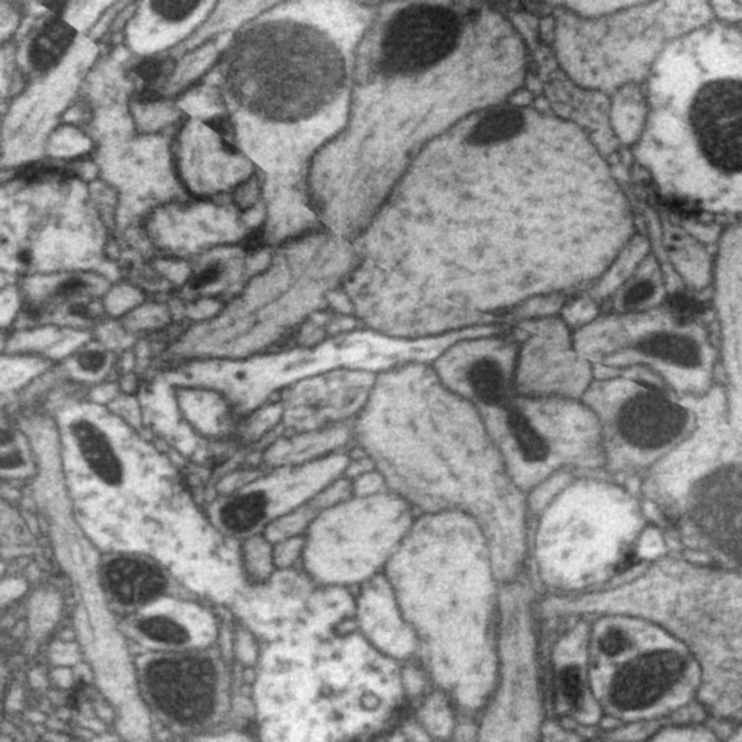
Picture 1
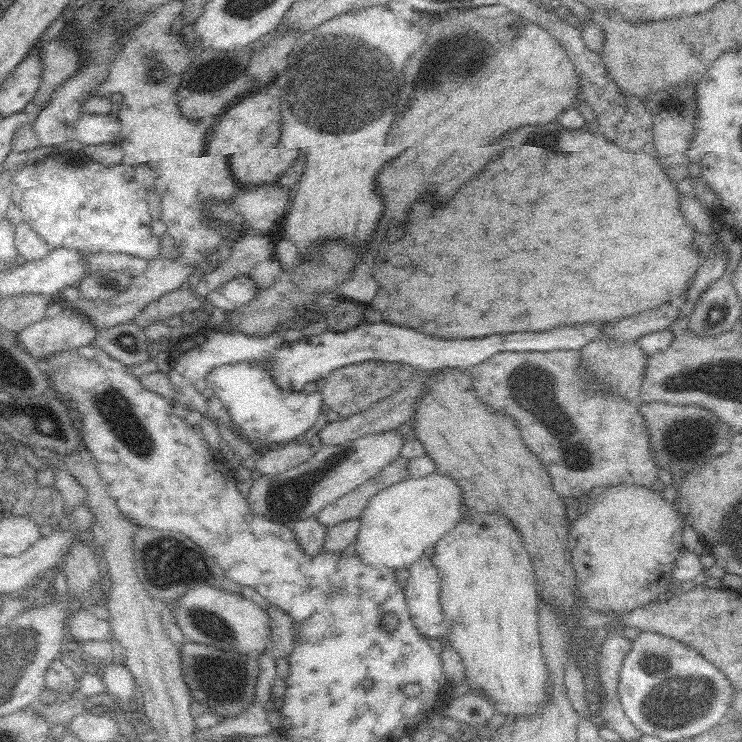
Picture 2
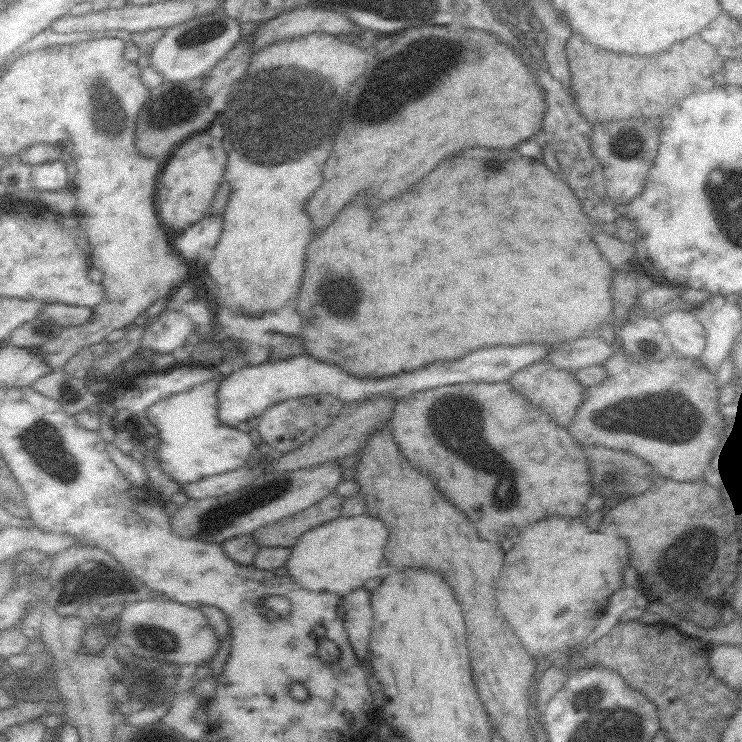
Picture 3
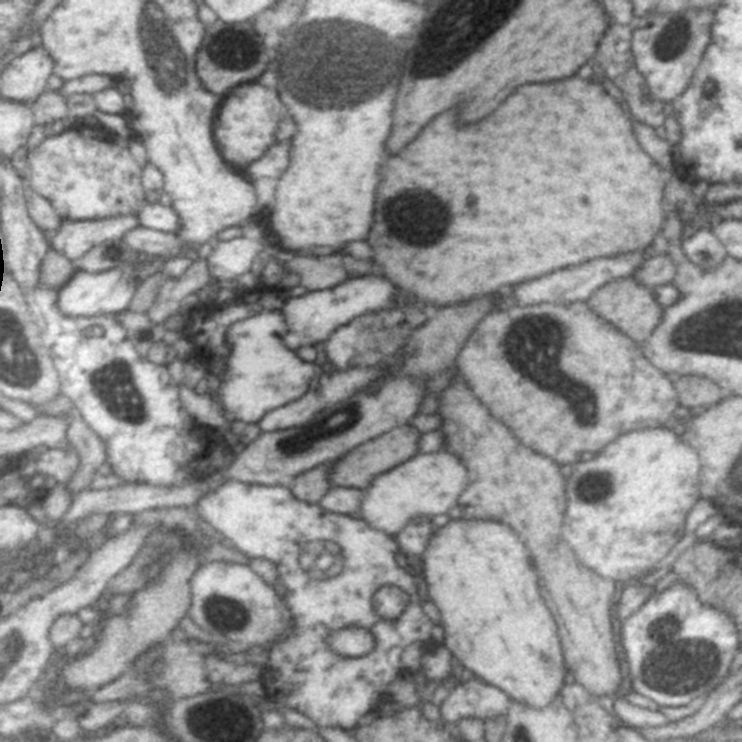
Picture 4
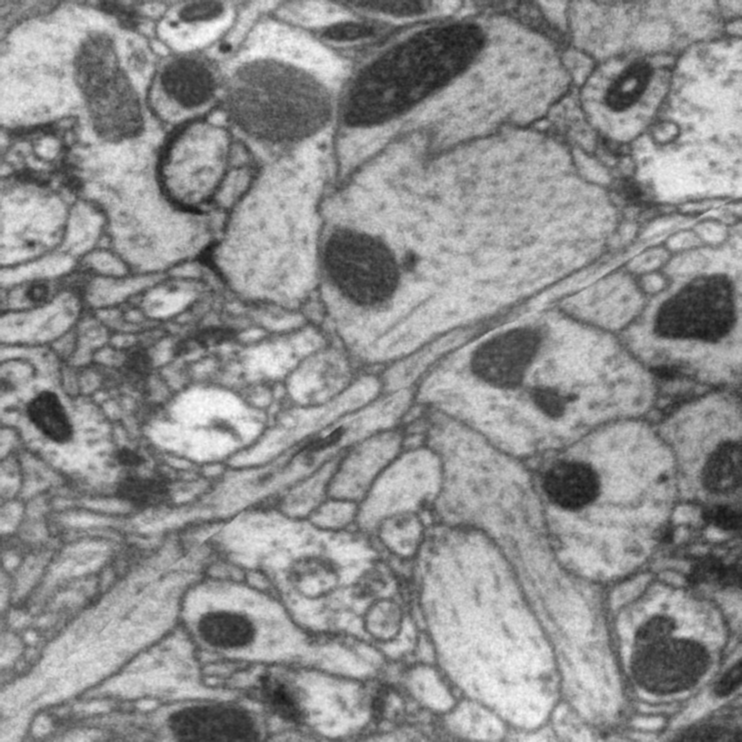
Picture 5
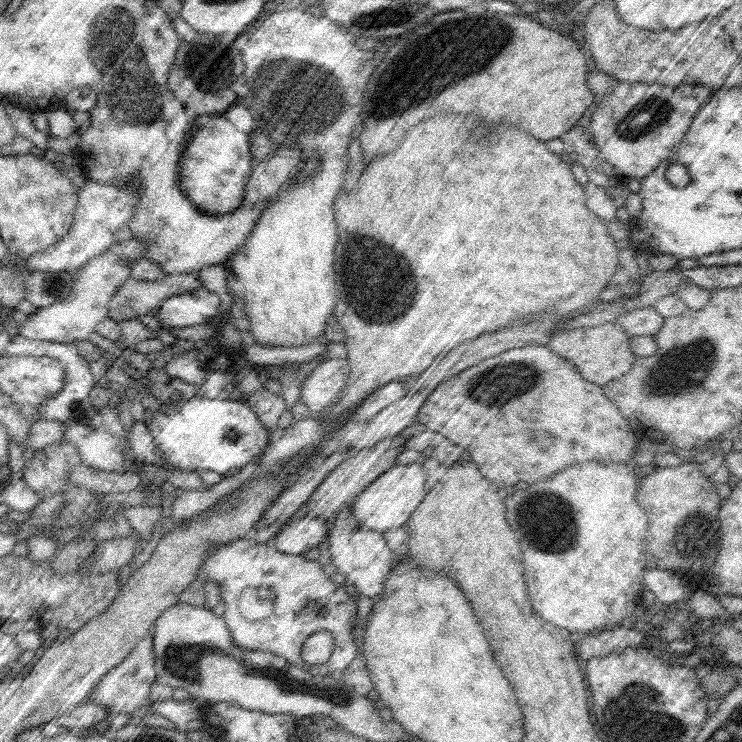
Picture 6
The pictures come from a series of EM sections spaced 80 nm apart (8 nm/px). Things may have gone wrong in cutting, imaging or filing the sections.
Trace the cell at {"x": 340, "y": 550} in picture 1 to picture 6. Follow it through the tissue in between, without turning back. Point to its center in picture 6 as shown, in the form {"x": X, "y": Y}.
{"x": 391, "y": 499}

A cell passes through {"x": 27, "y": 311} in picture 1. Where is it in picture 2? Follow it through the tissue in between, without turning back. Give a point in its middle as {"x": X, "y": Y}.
{"x": 134, "y": 267}

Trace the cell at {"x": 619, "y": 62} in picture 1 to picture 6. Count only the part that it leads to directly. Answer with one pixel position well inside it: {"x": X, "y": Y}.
{"x": 702, "y": 54}

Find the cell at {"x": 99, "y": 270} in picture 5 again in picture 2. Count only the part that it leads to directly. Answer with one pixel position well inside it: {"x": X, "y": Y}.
{"x": 95, "y": 206}

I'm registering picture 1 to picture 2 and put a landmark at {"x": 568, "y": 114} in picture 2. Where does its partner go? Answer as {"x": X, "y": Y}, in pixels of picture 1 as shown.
{"x": 526, "y": 94}

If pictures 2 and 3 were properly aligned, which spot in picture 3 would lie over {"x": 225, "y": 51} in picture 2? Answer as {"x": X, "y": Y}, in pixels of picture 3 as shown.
{"x": 167, "y": 91}

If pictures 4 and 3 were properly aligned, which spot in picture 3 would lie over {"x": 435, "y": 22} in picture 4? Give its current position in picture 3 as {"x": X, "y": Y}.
{"x": 378, "y": 72}

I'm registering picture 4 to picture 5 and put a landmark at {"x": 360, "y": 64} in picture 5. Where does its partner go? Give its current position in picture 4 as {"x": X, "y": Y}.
{"x": 428, "y": 13}

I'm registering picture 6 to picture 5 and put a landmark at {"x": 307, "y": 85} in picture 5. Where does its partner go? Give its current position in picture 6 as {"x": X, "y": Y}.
{"x": 328, "y": 81}

